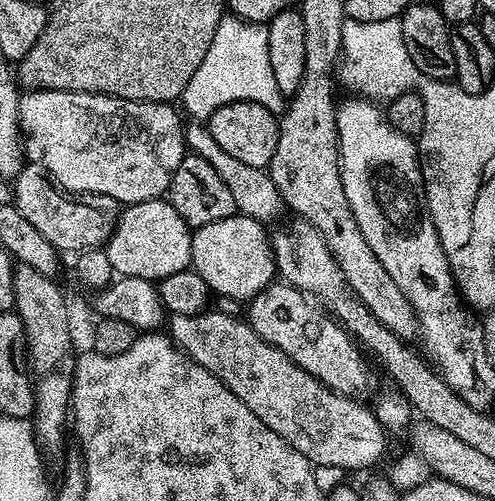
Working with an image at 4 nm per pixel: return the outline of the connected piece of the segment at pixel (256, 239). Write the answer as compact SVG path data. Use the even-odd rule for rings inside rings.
M238 213L192 232L191 264L192 270L198 273L216 296L233 297L242 303L248 302L267 287L277 273L268 230L255 218Z

